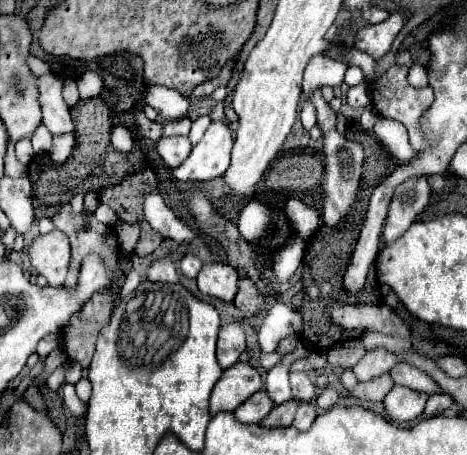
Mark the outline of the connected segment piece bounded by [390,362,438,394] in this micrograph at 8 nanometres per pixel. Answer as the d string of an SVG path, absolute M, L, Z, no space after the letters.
M406 362L394 364L390 370L390 376L392 376L394 384L408 386L412 390L420 390L420 392L428 392L428 394L434 394L438 390L438 384L428 374L424 374L422 370L414 368L412 364L406 364Z

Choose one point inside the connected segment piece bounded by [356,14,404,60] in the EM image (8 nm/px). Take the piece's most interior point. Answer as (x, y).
(375, 40)

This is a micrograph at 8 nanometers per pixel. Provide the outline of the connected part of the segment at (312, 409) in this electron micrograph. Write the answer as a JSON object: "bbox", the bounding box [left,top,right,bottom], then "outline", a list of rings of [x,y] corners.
{"bbox":[294,402,318,430],"outline":[[[302,402],[300,408],[298,408],[298,412],[296,412],[294,426],[296,426],[298,430],[308,430],[308,428],[314,424],[316,416],[318,416],[316,407],[311,403]]]}

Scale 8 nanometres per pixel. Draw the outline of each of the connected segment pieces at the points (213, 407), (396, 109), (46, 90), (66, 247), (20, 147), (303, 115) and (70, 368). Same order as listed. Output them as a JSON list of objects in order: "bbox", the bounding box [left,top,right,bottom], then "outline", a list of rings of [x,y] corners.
[{"bbox":[210,362,262,414],"outline":[[[238,362],[226,368],[216,382],[210,396],[210,414],[222,410],[236,410],[242,402],[246,402],[254,392],[262,388],[262,378],[256,368],[250,364]]]},{"bbox":[370,64,434,150],"outline":[[[396,64],[396,66],[392,66],[388,72],[384,72],[382,76],[378,76],[378,78],[372,82],[372,88],[370,88],[370,92],[372,92],[372,106],[374,106],[374,110],[376,110],[380,116],[402,122],[402,124],[406,126],[406,130],[408,130],[410,146],[412,146],[414,150],[424,150],[426,144],[424,144],[424,138],[422,138],[420,128],[418,128],[418,118],[432,106],[434,92],[432,92],[430,86],[428,86],[428,88],[422,88],[422,90],[410,86],[408,80],[406,80],[406,72],[408,72],[406,66],[398,66],[398,64]]]},{"bbox":[40,74,72,134],"outline":[[[48,74],[40,78],[40,104],[44,112],[44,126],[52,134],[72,132],[70,128],[70,112],[62,100],[62,78]]]},{"bbox":[28,230,70,286],"outline":[[[60,230],[40,234],[28,248],[30,264],[48,280],[50,286],[62,286],[70,262],[70,242]]]},{"bbox":[16,138,34,164],"outline":[[[28,138],[18,140],[18,142],[16,142],[16,158],[18,158],[22,164],[28,164],[28,162],[32,160],[32,156],[34,156],[34,150],[32,150],[30,140],[28,140]]]},{"bbox":[300,102,316,132],"outline":[[[304,102],[302,112],[300,112],[300,120],[302,120],[304,130],[308,130],[308,132],[316,126],[316,112],[314,112],[314,106],[310,102]]]},{"bbox":[64,362,82,384],"outline":[[[64,362],[66,366],[66,382],[76,384],[82,378],[82,368],[78,362]]]}]

